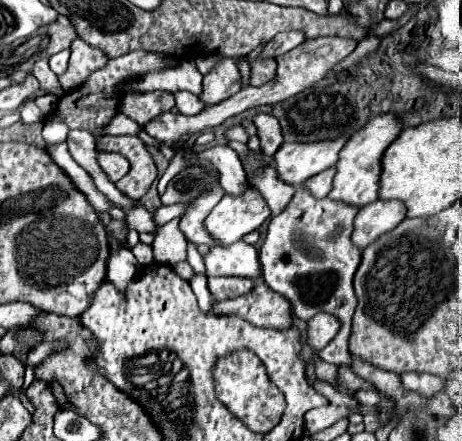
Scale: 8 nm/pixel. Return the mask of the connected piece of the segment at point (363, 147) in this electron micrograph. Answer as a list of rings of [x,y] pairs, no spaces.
[[[377,115],[365,129],[359,129],[353,133],[353,137],[347,141],[347,145],[341,151],[339,163],[337,163],[337,175],[333,179],[333,189],[329,193],[331,199],[345,201],[355,207],[363,207],[377,199],[379,193],[379,175],[381,175],[381,157],[385,149],[391,145],[391,141],[397,139],[401,133],[401,117],[389,117],[389,115]]]

